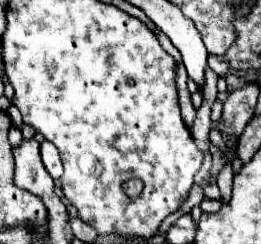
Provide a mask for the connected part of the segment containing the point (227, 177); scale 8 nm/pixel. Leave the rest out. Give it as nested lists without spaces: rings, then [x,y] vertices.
[[[231,163],[226,164],[224,170],[222,170],[222,174],[218,174],[218,182],[216,182],[218,188],[220,188],[224,204],[230,200],[230,194],[232,194],[232,178],[234,178],[234,173]]]

